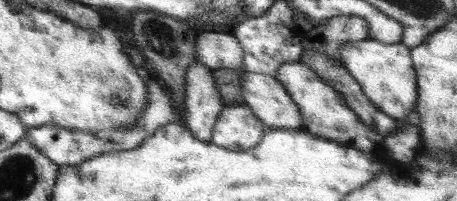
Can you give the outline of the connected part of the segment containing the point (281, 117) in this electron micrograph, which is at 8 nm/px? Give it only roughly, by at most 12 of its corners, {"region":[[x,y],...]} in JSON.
{"region":[[244,72],[245,104],[267,129],[303,130],[276,77]]}

